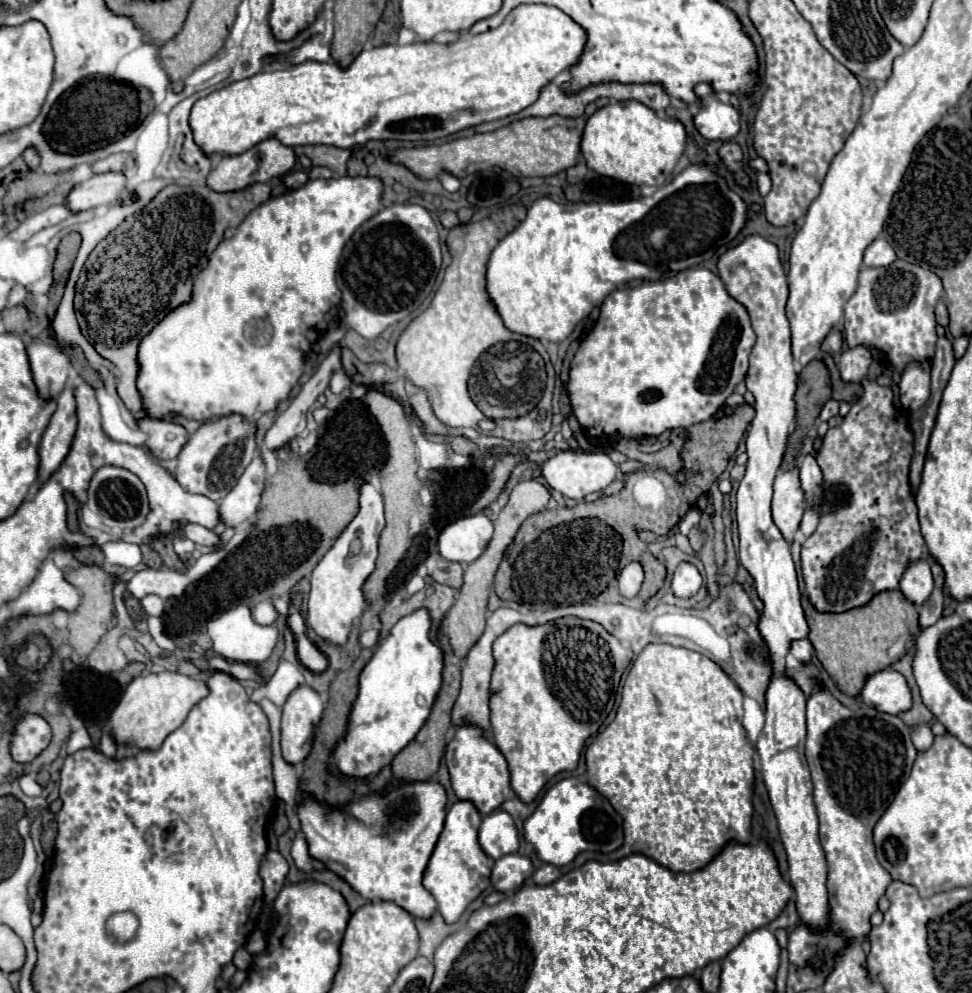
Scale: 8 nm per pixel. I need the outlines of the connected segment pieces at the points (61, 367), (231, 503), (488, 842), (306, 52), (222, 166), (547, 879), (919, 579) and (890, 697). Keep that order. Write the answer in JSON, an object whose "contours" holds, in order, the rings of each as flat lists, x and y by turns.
{"contours":[[[39,340,27,350,33,382,41,400,49,402,63,392,67,372,69,372,69,356,63,348,55,344,55,340]],[[257,456,243,472,237,486,219,502,219,518,227,528,235,528,241,522,251,520,261,500,263,482,265,482,265,464,261,456]],[[503,810,487,814,479,828,479,844,493,860,505,854,515,854,519,848,519,836,513,818]],[[315,36,315,38,311,38,309,42,305,42,301,48,293,50,293,52,289,54,289,60,291,60,293,64,301,64,301,62,305,62,305,60,329,62,329,60,331,60,331,56,329,56,329,46,321,44,319,40,321,40,321,36]],[[269,138,269,140,259,142,255,148,249,148,247,152,243,152,239,156,223,156,219,160,219,164,207,176,207,186,213,192,237,192,237,190,243,190,243,188,257,184,257,182,269,182,271,178,289,172,293,166,295,166,293,148,281,144,275,138]],[[543,864,541,868,535,870,533,882,535,882,535,884,551,884,551,882,555,882,559,876,561,876,561,870,559,870,557,866,553,866,553,864]],[[925,558,915,560,905,568,901,576,901,584,899,584,905,598,917,606,921,606,929,598,929,594,933,592,933,586,935,584,933,584,933,574,931,574,931,564]],[[891,668,867,676,859,698,863,704,887,714,899,714,911,708,911,690,905,678]]]}

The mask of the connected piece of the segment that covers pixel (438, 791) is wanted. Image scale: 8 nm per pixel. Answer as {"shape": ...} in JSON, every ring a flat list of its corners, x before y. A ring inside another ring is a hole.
{"shape":[[399,782,383,798,361,798,345,810,329,810,303,796,299,818,311,856,343,876,363,898,395,902,411,916,429,920,437,904,423,888,423,876,443,830,445,802,447,794,437,782]]}

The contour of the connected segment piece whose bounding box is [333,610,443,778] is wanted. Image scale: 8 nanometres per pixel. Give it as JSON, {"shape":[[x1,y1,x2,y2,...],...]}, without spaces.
{"shape":[[417,610,401,618,377,646,359,676,359,694,351,706,345,738,333,748,345,776,373,778,417,736,441,688,443,652,429,640,429,614]]}

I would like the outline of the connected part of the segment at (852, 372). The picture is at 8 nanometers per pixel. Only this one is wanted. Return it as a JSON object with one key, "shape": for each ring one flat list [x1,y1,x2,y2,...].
{"shape":[[855,346,841,354,839,372,845,382,861,382,867,376,871,364,871,352,867,346]]}

